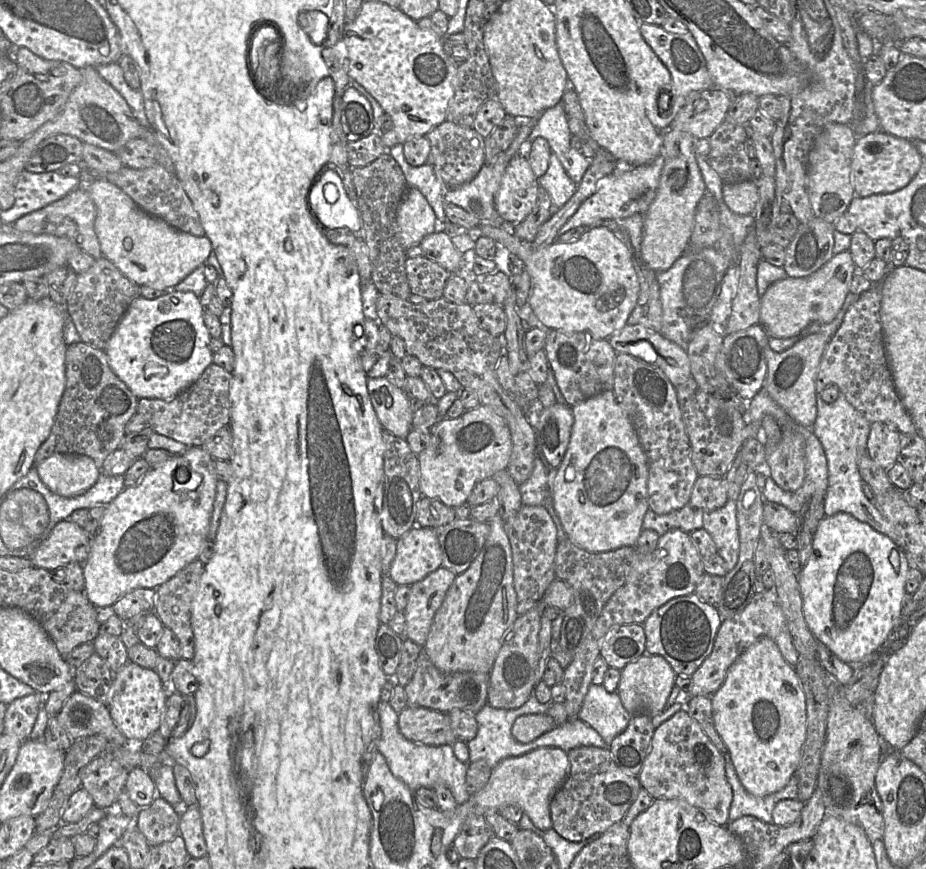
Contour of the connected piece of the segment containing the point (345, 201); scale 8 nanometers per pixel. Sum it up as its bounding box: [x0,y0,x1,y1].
[308,168,361,232]

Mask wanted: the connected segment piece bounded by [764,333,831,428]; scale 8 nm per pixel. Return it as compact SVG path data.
M811 334L793 347L777 353L766 346L767 375L764 388L769 396L799 425L812 428L817 416L815 382L820 361L831 338Z

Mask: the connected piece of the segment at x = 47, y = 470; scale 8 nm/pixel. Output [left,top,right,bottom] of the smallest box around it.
[35,454,102,497]

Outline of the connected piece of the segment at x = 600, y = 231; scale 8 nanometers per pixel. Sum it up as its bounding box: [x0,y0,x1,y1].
[468,225,640,339]

